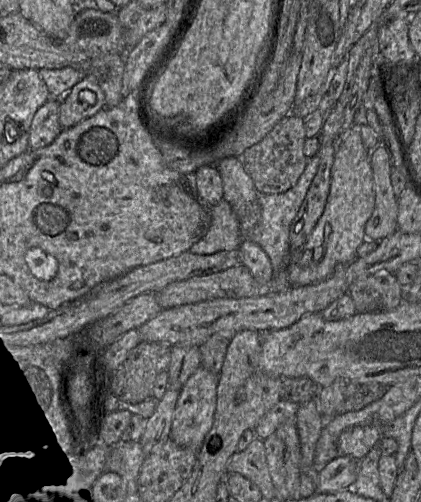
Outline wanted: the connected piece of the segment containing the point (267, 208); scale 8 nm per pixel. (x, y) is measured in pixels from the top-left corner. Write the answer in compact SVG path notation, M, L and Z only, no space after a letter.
M315 155L308 159L308 163L303 174L300 176L298 182L288 191L278 194L257 193L261 207L261 219L255 227L251 239L259 244L266 252L271 261L274 273L286 269L290 263L290 227L306 197L309 187L317 173L318 166L319 158Z

